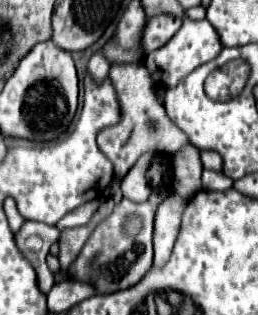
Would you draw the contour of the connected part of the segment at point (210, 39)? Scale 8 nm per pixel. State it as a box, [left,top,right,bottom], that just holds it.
[145,20,223,86]

